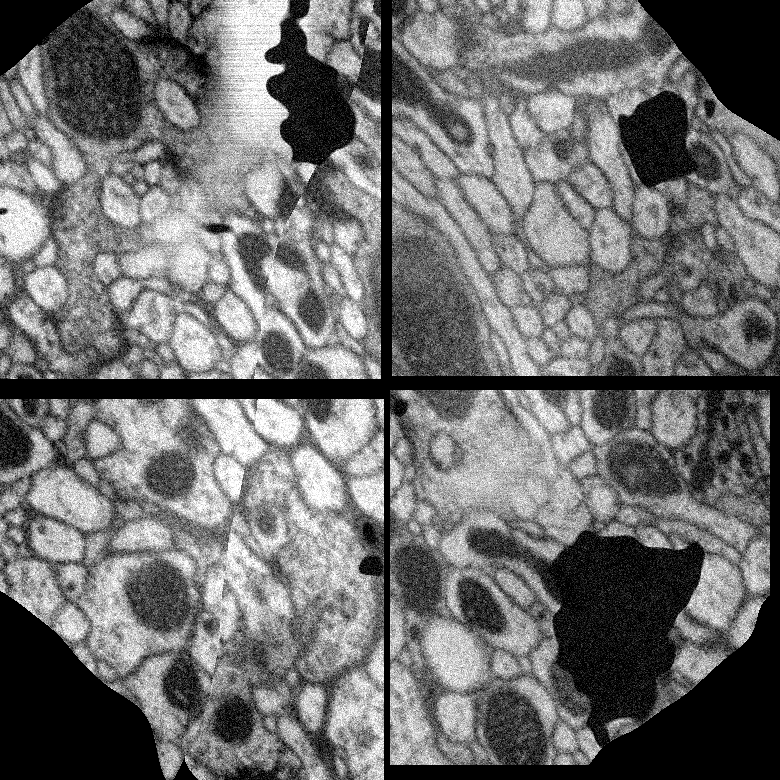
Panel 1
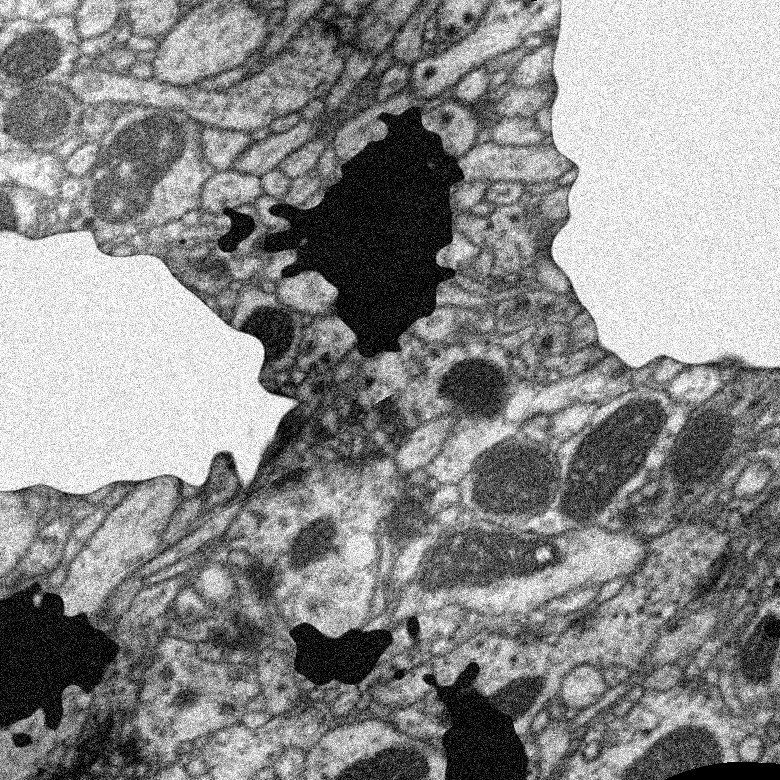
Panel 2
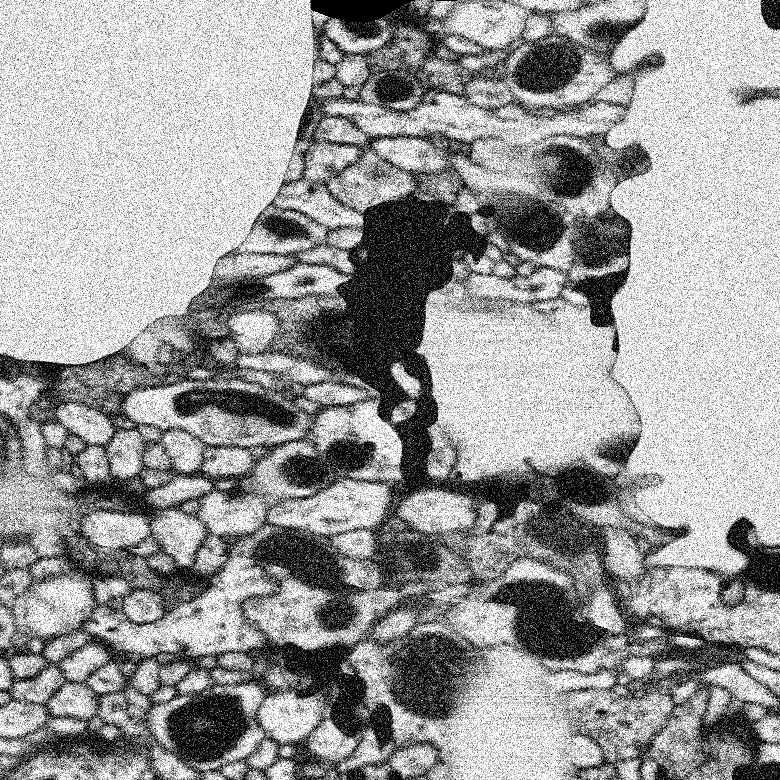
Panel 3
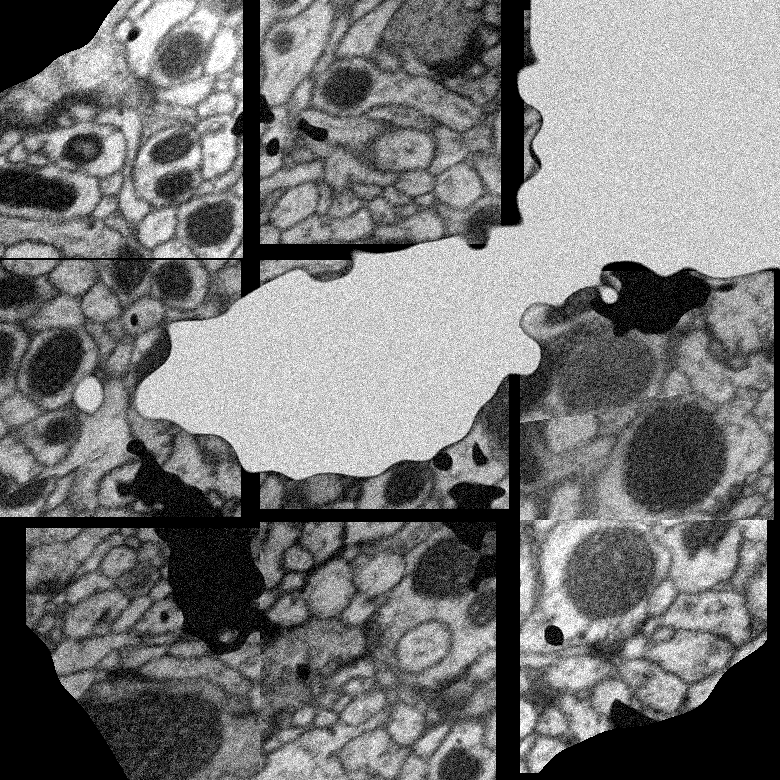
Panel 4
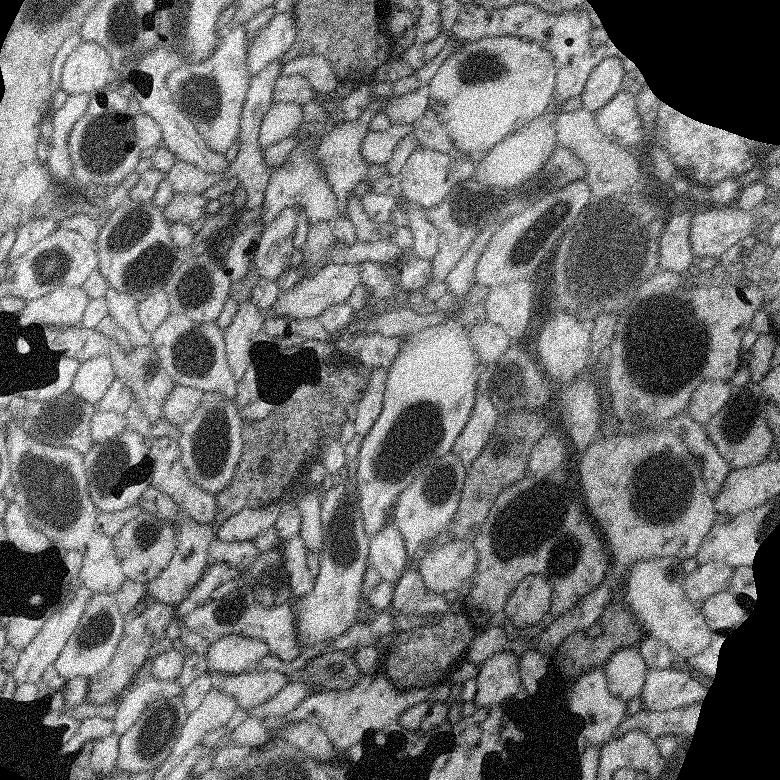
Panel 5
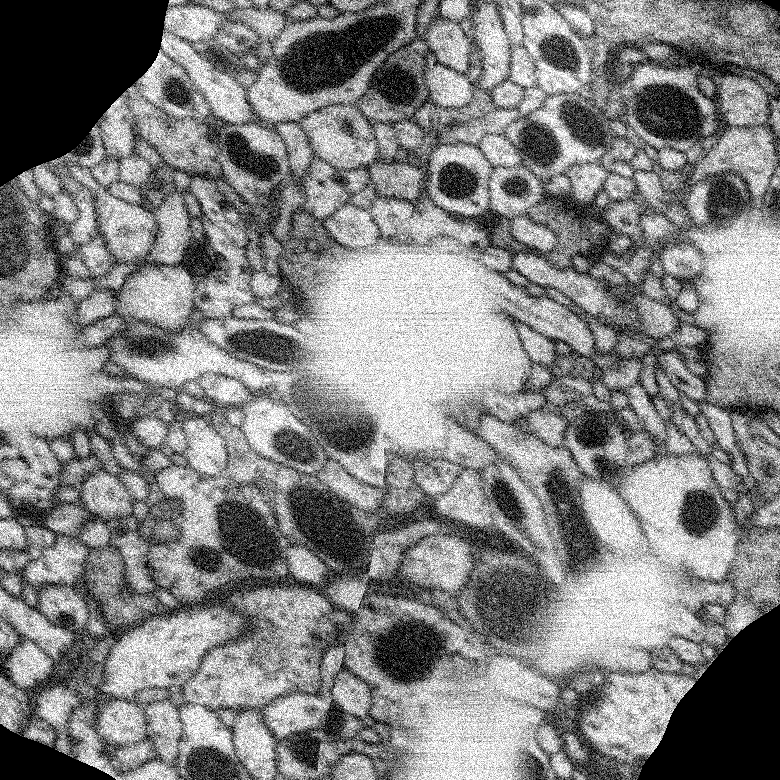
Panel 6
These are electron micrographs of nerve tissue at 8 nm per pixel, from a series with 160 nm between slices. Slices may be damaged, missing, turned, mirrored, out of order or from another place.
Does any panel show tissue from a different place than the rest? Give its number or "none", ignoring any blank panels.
2

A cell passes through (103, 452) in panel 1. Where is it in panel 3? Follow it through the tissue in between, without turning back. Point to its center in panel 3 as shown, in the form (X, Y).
(214, 624)

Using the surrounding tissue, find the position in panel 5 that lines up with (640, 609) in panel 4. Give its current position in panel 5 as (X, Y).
(703, 512)

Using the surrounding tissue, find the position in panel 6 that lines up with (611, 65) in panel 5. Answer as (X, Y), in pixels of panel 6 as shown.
(692, 628)

